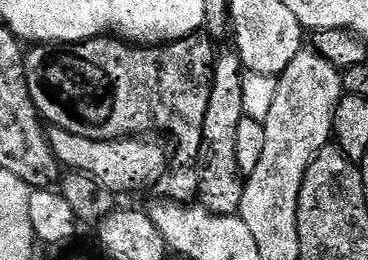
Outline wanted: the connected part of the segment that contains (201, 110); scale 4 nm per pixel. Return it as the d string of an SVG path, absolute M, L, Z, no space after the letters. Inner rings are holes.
M207 33L187 35L173 43L133 45L119 37L84 39L81 43L36 45L25 54L26 81L36 110L51 126L61 127L87 139L127 139L148 137L165 131L176 146L170 162L155 180L157 196L170 203L191 204L198 196L198 149L202 149L202 125L206 125L206 105L210 105L212 67L218 54Z

